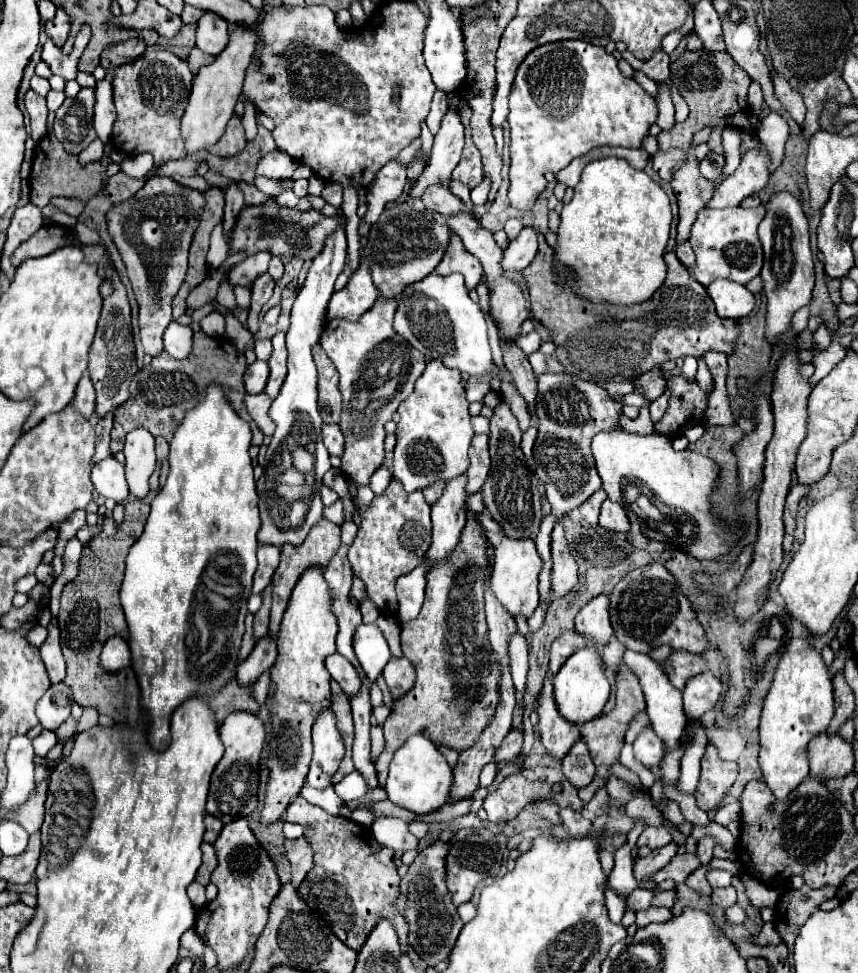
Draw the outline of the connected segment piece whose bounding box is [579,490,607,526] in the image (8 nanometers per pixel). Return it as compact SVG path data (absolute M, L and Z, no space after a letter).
M597 490L591 498L587 498L581 506L579 506L579 512L583 516L583 520L587 520L589 524L597 524L597 518L599 518L599 508L603 504L603 500L607 498L607 494L603 494L603 490Z

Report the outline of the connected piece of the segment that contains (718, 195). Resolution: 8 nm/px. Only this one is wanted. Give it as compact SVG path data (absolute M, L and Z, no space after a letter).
M763 144L761 148L745 152L739 168L717 186L713 198L707 202L707 208L739 206L743 198L757 194L769 180L769 166L771 154Z

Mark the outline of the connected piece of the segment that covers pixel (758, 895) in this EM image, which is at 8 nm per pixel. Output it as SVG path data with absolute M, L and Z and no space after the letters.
M741 876L741 880L745 884L747 896L749 896L749 900L751 900L753 906L769 906L769 908L773 908L777 904L779 894L781 894L779 888L765 886L765 884L761 884L759 880L755 880L751 876Z

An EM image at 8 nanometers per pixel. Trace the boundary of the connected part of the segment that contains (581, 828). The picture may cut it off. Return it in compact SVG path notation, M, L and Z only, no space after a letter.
M572 809L566 810L566 813L560 813L562 825L569 829L570 835L587 834L591 822L582 817L581 813Z

